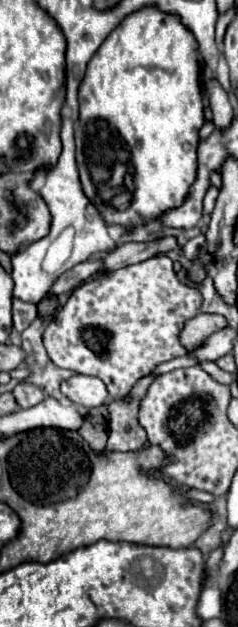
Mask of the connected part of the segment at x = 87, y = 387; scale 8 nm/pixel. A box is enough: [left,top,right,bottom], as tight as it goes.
[61,374,109,410]

